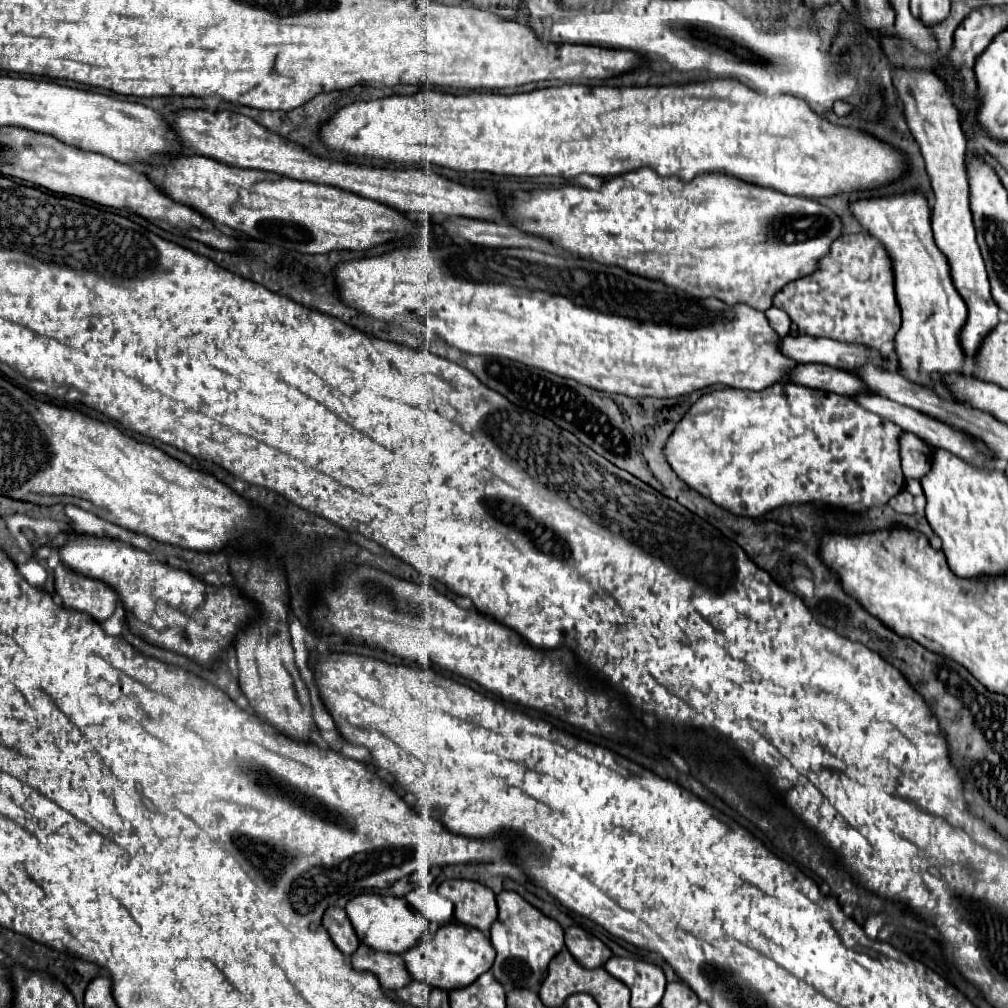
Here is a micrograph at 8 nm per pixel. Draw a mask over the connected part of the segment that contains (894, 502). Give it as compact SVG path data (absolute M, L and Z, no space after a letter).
M901 491L901 493L897 493L895 497L891 497L889 507L891 507L891 509L895 509L897 513L909 513L909 515L913 515L913 513L915 513L913 495L911 495L909 491Z

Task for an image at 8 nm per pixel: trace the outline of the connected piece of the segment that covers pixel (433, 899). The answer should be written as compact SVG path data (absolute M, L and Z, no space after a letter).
M415 887L411 893L405 895L405 901L417 909L429 923L445 925L453 919L453 903L443 899L435 889Z

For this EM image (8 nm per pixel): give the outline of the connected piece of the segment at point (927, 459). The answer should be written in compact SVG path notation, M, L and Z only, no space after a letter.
M903 433L901 437L901 467L907 479L923 479L931 469L931 453L919 437L911 433Z

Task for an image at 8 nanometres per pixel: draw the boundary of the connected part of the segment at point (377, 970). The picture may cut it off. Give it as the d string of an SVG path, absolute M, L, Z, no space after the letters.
M359 945L355 955L351 955L351 965L357 971L373 973L379 979L383 989L395 991L405 987L411 981L411 975L407 975L401 955L389 955L365 945Z

